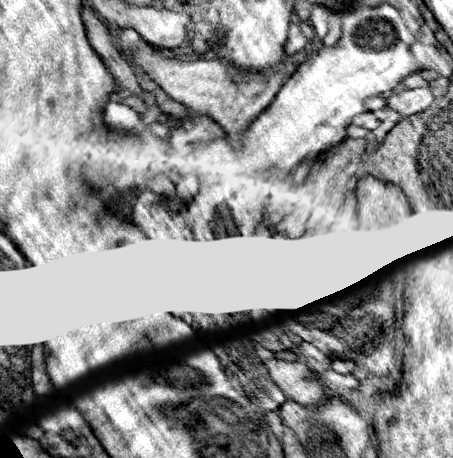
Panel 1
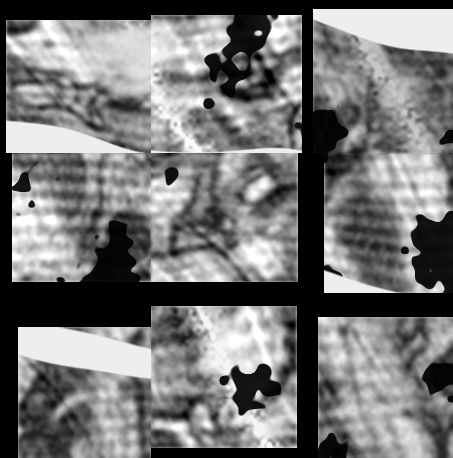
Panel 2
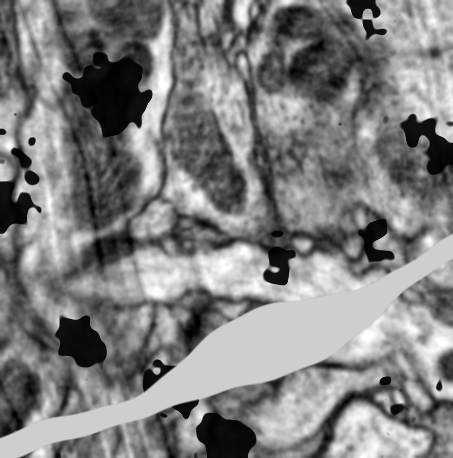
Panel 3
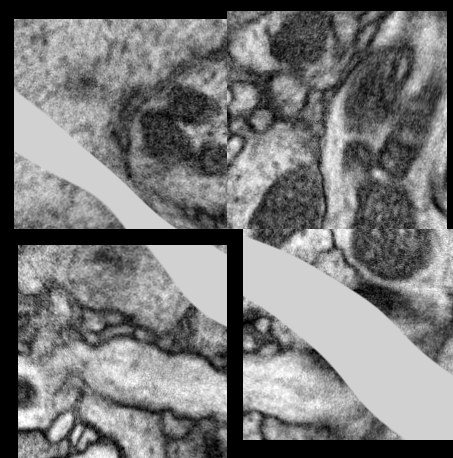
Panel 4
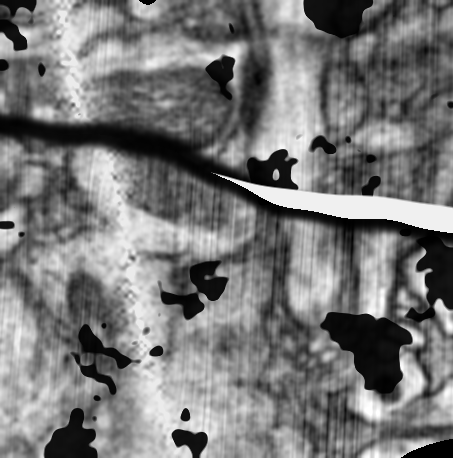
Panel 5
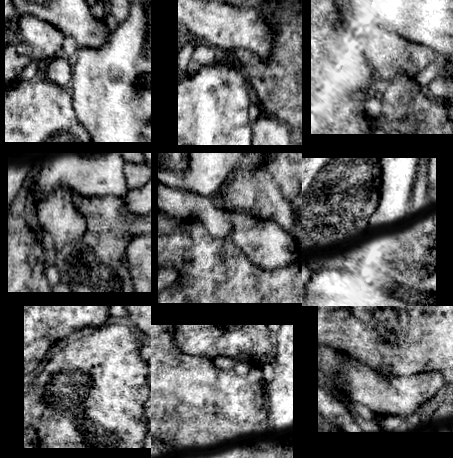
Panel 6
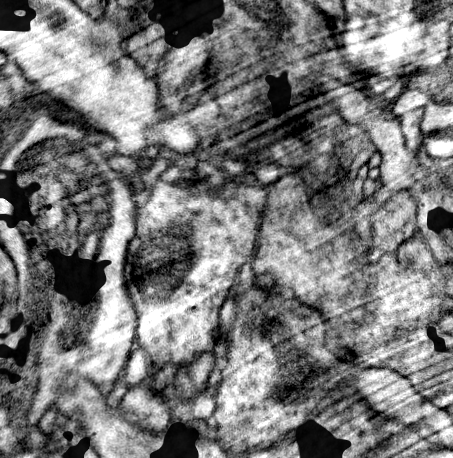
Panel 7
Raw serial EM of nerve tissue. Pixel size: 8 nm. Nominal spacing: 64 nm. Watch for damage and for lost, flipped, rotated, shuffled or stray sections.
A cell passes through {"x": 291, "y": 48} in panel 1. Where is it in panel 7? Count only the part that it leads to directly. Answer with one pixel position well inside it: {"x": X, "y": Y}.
{"x": 380, "y": 83}

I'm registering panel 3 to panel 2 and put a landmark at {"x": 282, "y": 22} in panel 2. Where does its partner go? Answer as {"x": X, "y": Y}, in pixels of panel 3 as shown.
{"x": 154, "y": 283}

